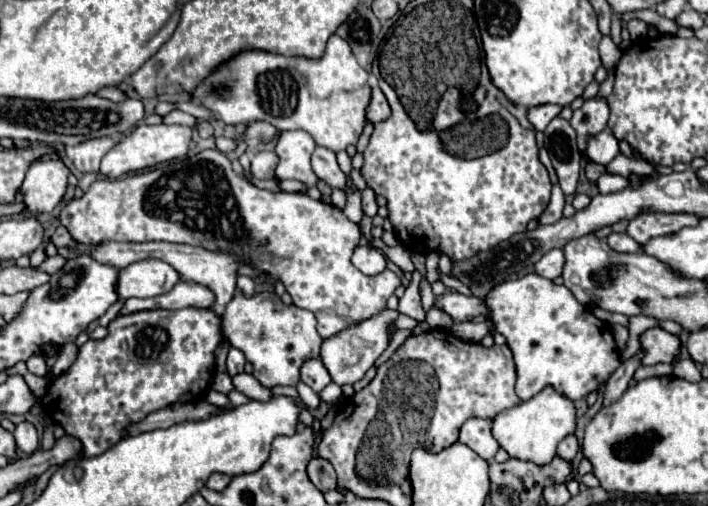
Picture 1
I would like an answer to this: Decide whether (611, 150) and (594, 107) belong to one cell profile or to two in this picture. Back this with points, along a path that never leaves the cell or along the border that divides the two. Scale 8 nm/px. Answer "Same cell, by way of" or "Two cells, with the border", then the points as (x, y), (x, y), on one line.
Two cells, with the border (583, 154), (585, 153), (587, 138), (590, 138), (591, 136), (599, 134), (599, 132), (603, 132), (603, 130), (608, 129)

